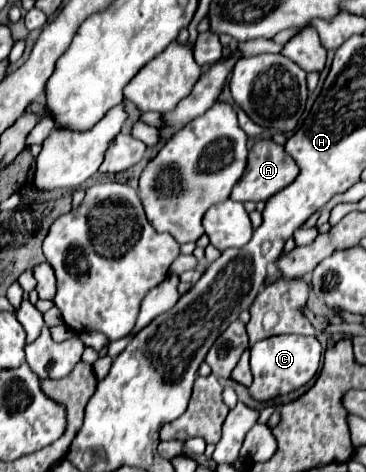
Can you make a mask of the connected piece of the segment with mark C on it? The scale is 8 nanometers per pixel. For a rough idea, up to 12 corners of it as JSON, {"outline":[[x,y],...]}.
{"outline":[[282,334],[250,348],[258,400],[318,372],[316,336]]}

